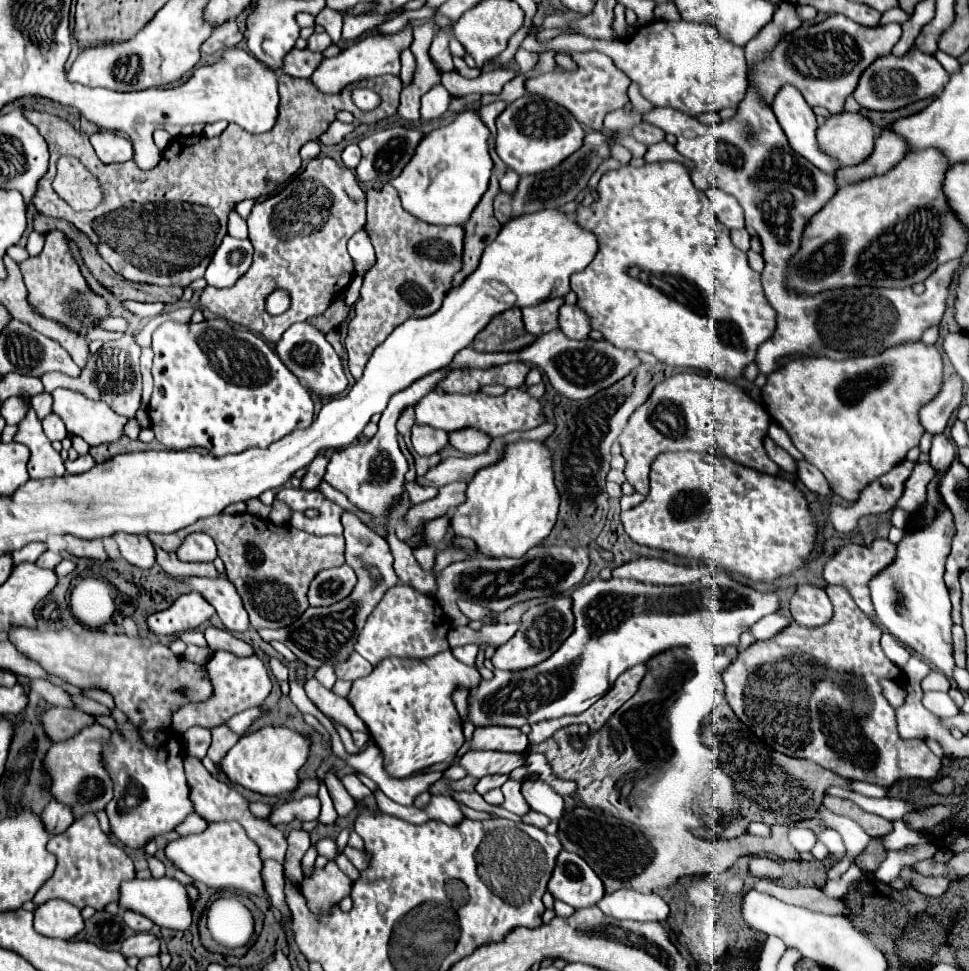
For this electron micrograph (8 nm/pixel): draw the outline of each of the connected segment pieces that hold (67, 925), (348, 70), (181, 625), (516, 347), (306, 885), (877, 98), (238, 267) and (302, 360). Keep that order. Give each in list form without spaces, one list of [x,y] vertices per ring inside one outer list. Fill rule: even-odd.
[[[52,899],[34,911],[34,929],[44,937],[70,939],[84,929],[80,909],[68,901]]]
[[[404,27],[400,33],[394,35],[378,35],[378,37],[366,37],[362,41],[356,41],[342,53],[338,53],[332,59],[324,59],[320,67],[312,73],[310,81],[312,85],[324,93],[324,95],[336,95],[340,93],[346,85],[362,81],[362,79],[374,79],[380,75],[396,75],[400,77],[400,51],[406,49],[412,43],[412,29]],[[366,63],[368,63],[368,73],[366,73]]]
[[[196,591],[178,597],[168,609],[154,613],[146,619],[146,625],[152,635],[174,635],[200,627],[214,615],[214,607],[204,601]]]
[[[512,307],[496,315],[488,327],[476,335],[472,347],[484,353],[512,353],[528,347],[528,343],[534,343],[536,339],[538,337],[532,333],[526,335],[520,307]]]
[[[328,861],[323,869],[315,868],[310,876],[304,876],[301,890],[308,907],[317,915],[328,913],[330,907],[350,895],[352,881],[338,869],[334,861]]]
[[[912,47],[910,53],[906,53],[904,57],[894,57],[894,55],[886,55],[876,59],[860,77],[860,83],[854,91],[856,101],[864,107],[864,109],[872,109],[872,111],[894,111],[900,107],[906,107],[914,101],[926,99],[926,97],[934,97],[938,95],[944,85],[948,83],[948,73],[946,69],[936,61],[934,55],[924,55],[920,49]]]
[[[226,235],[216,249],[208,269],[206,281],[212,287],[232,287],[252,265],[254,247],[250,239],[236,239]]]
[[[294,323],[282,335],[282,339],[276,343],[276,353],[280,355],[284,365],[304,383],[304,387],[308,387],[310,391],[314,391],[320,397],[336,395],[336,393],[344,391],[348,385],[346,375],[342,371],[340,357],[332,349],[332,345],[326,341],[324,333],[316,327],[312,327],[310,323]]]

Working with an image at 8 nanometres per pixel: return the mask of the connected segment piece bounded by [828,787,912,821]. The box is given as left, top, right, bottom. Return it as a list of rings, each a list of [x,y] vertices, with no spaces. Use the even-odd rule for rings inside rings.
[[[830,787],[830,789],[828,789],[828,795],[840,797],[840,799],[850,799],[850,801],[854,801],[858,807],[862,807],[864,811],[876,813],[876,815],[888,819],[888,821],[902,819],[908,811],[912,811],[912,805],[906,803],[906,801],[888,799],[888,797],[884,797],[884,799],[872,799],[872,797],[864,797],[864,795],[846,791],[846,789],[842,789],[842,787]]]

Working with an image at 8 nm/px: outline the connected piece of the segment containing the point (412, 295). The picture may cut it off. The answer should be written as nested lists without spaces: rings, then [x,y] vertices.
[[[384,185],[382,191],[368,189],[368,223],[366,231],[370,233],[372,245],[376,249],[376,265],[366,273],[364,285],[360,289],[360,301],[356,303],[356,317],[348,323],[348,337],[344,341],[348,353],[348,367],[352,377],[358,381],[364,373],[366,361],[370,359],[370,349],[380,345],[386,335],[390,335],[404,319],[410,317],[428,317],[432,309],[440,309],[446,291],[452,287],[452,277],[462,267],[462,251],[464,251],[464,229],[458,225],[428,225],[408,211],[404,211],[398,191],[392,185]]]

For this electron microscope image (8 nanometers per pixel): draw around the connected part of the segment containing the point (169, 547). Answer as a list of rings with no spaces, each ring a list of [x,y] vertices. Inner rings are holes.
[[[250,513],[240,515],[214,515],[212,519],[198,519],[192,527],[176,531],[172,535],[148,535],[154,545],[166,551],[176,551],[184,537],[190,533],[208,533],[216,547],[218,557],[226,563],[226,575],[234,583],[244,607],[250,615],[250,625],[260,629],[288,627],[308,609],[308,583],[322,571],[344,563],[344,539],[342,537],[316,537],[294,529],[292,525],[274,525],[270,521],[256,521]]]

